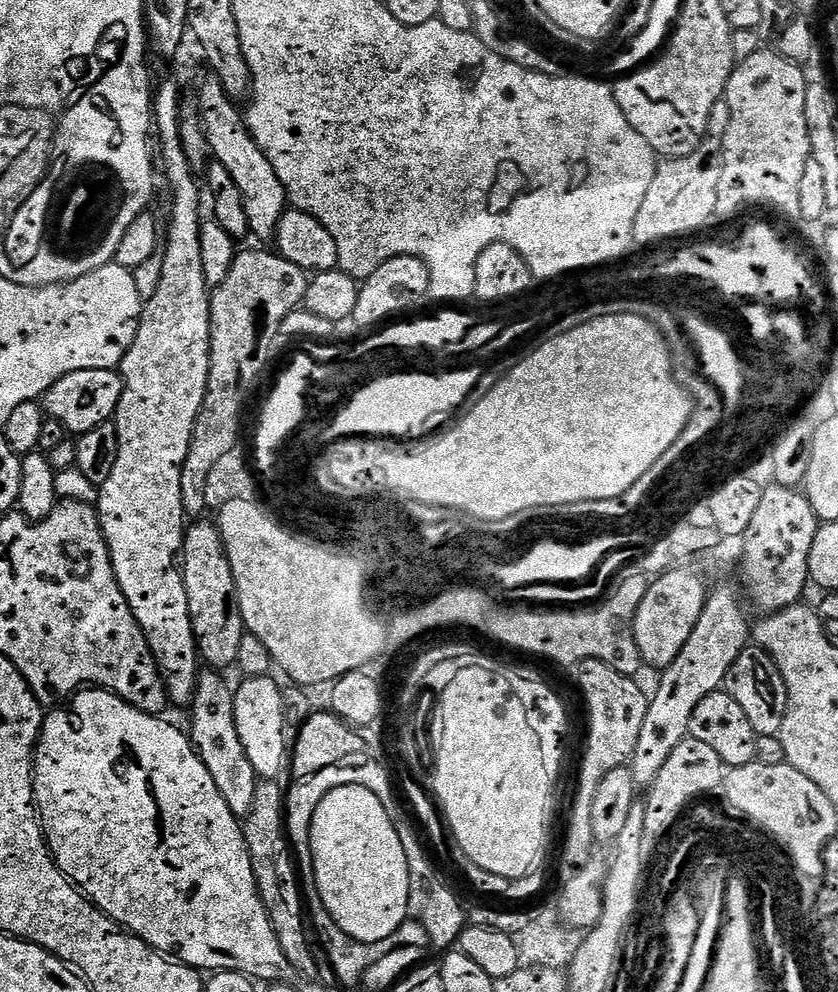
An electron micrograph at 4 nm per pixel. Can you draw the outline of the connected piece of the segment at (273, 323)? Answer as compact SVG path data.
M241 251L235 257L226 280L211 293L208 393L196 419L190 450L182 470L183 508L189 519L201 519L201 515L207 513L208 476L218 461L239 445L240 416L246 396L251 394L256 379L268 364L268 355L272 352L272 343L280 336L282 322L303 305L309 283L309 273L275 251Z

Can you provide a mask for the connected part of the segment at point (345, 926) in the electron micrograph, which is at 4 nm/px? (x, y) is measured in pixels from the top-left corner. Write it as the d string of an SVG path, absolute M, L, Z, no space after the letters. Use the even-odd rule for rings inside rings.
M350 783L330 790L314 811L310 846L318 894L322 894L322 902L326 902L326 910L330 910L330 918L334 918L336 925L351 940L380 943L384 938L390 938L409 919L410 855L404 849L407 848L406 841L398 838L398 830L394 830L394 822L390 814L386 814L386 806L378 802L378 794L360 784Z

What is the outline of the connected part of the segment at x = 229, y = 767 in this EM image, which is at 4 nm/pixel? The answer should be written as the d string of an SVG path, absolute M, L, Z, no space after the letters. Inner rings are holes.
M204 670L196 678L196 693L190 705L190 739L206 770L210 770L210 778L214 778L218 794L222 794L226 806L230 806L237 820L243 822L254 810L258 777L254 766L250 766L250 758L246 758L246 750L242 750L242 738L238 738L238 726L234 722L233 685L228 685L220 676L223 675L219 671Z

